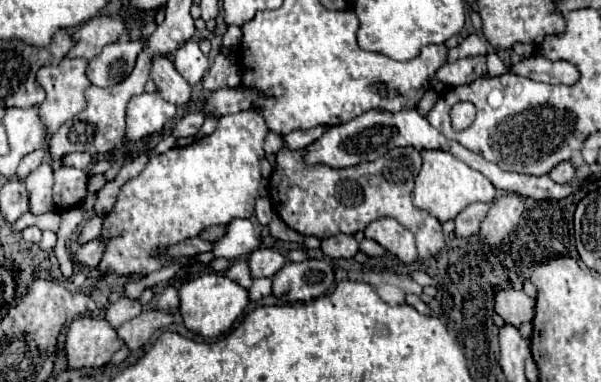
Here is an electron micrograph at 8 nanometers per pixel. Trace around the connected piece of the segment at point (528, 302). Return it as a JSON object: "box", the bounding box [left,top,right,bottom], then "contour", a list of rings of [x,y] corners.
{"box":[495,289,535,327],"contour":[[[503,289],[495,295],[495,311],[503,321],[519,327],[523,321],[531,321],[535,315],[535,301],[525,291]]]}

